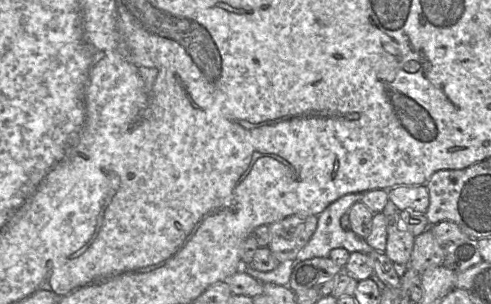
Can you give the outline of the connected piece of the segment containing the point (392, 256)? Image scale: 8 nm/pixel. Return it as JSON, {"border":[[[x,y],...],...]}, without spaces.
{"border":[[[388,201],[383,214],[387,220],[385,254],[398,267],[407,267],[411,260],[415,236],[407,229],[400,217],[401,210]]]}

